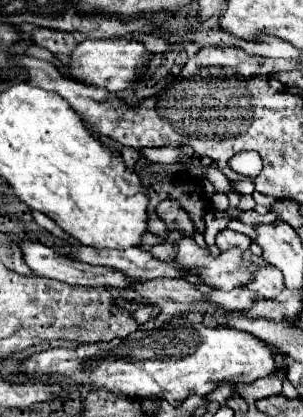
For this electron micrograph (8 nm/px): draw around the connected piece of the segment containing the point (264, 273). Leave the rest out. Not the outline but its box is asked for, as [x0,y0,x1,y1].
[243,249,285,299]

